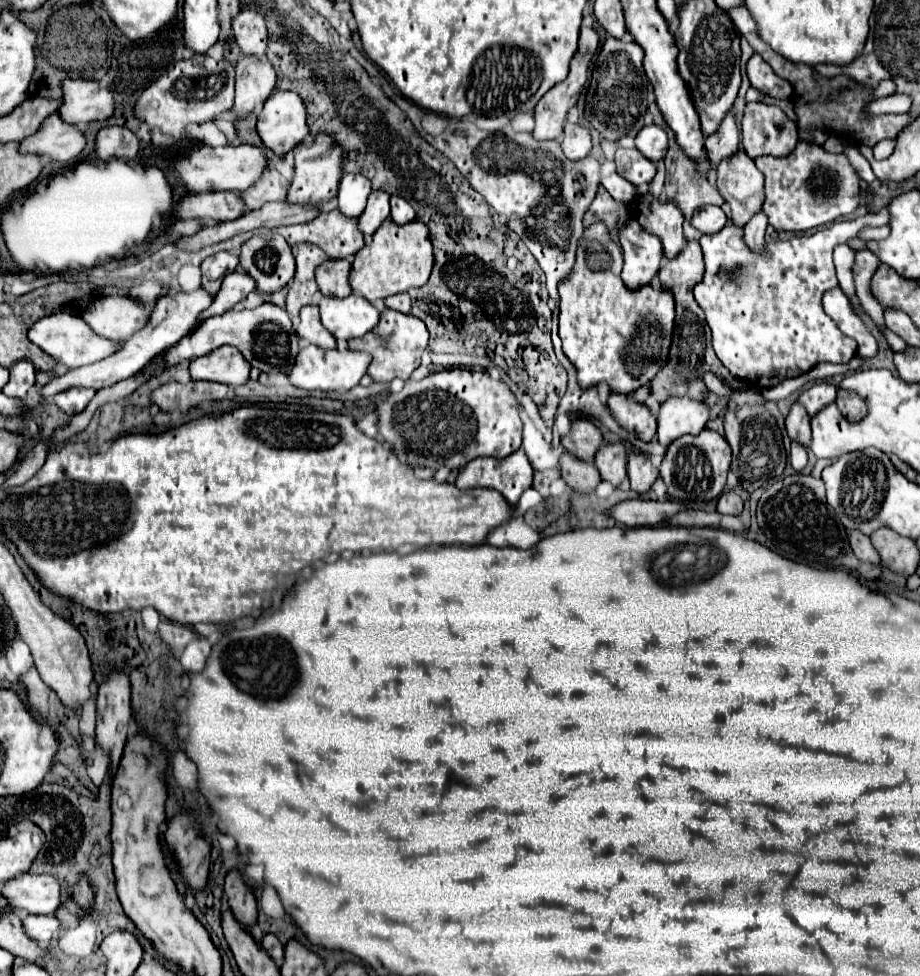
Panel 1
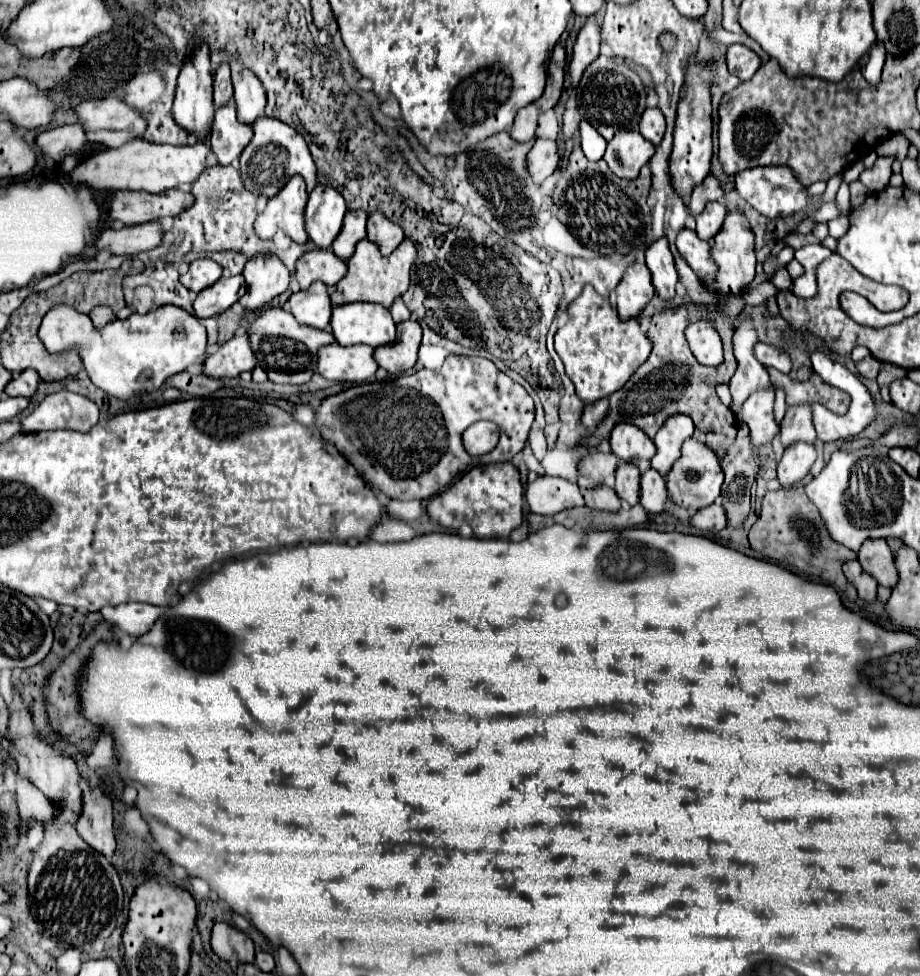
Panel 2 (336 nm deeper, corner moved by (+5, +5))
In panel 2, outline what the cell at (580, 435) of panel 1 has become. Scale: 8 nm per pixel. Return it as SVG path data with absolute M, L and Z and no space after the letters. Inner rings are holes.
M588 453L578 465L578 485L580 489L600 485L608 475L616 471L618 459L612 453Z

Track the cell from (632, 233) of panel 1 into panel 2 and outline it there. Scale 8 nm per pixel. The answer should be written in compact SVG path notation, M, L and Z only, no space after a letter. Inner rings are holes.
M634 261L616 287L616 309L622 319L638 317L644 305L654 297L652 275L646 265Z

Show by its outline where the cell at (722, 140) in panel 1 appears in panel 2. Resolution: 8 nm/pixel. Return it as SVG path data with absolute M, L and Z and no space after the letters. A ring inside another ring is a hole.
M710 173L708 179L704 179L704 183L700 183L700 185L694 187L694 191L692 191L692 195L690 195L688 209L690 209L690 213L696 217L696 215L704 209L706 203L710 203L710 201L720 201L722 195L724 195L724 189L722 189L720 179L718 179L714 173Z

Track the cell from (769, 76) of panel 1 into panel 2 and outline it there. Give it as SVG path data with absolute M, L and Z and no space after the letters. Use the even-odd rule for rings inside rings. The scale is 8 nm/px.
M736 43L728 47L728 55L726 55L726 63L728 63L728 71L732 75L736 75L740 81L748 81L754 77L754 73L760 69L762 61L760 57L746 45Z

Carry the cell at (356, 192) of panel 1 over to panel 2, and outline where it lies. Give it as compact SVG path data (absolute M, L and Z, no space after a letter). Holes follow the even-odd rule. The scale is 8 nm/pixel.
M318 183L306 205L306 227L310 241L314 241L320 249L328 249L342 229L346 211L344 197L334 187Z

